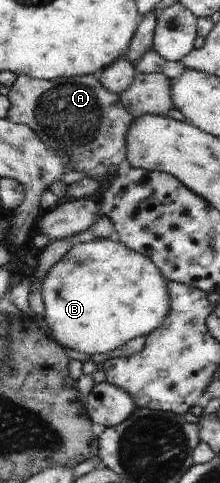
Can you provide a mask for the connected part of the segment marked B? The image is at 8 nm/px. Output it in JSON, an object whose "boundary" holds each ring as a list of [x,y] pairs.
{"boundary":[[[114,237],[75,244],[63,254],[61,262],[55,264],[42,281],[44,329],[61,346],[89,356],[119,348],[131,338],[145,336],[163,324],[169,310],[167,281],[145,256],[129,250]]]}

